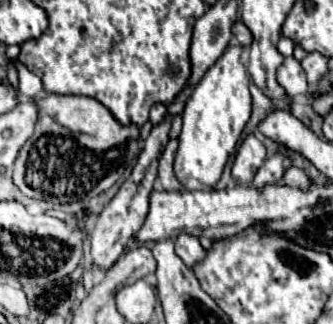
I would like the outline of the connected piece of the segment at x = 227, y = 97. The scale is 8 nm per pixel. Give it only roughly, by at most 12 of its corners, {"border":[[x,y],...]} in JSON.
{"border":[[227,52],[181,114],[181,184],[213,188],[249,122],[251,78]]}

